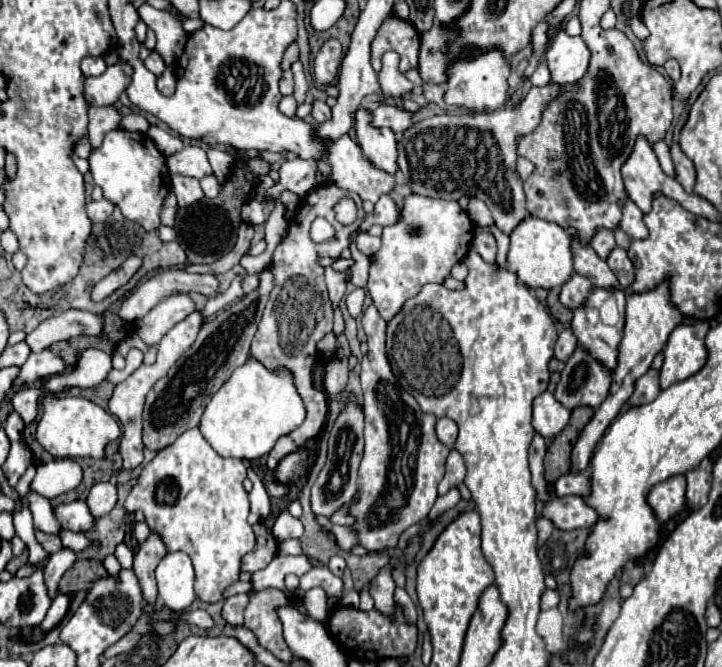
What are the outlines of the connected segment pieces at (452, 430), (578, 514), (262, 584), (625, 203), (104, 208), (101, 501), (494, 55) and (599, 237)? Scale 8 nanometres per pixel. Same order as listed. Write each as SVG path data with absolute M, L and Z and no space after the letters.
M440 418L436 422L436 436L442 444L446 444L448 448L454 448L454 442L456 442L456 436L458 436L456 422L450 420L450 418Z
M556 496L544 504L542 516L552 520L560 530L592 528L592 524L598 520L596 512L584 502L582 496Z
M278 554L266 568L252 574L252 592L260 592L264 588L278 588L286 596L298 594L298 598L302 598L304 592L292 592L284 586L284 576L286 574L302 576L310 568L312 568L312 564L308 562L308 556L282 556L282 554Z
M624 198L622 200L622 220L620 220L620 228L630 238L644 238L644 236L648 236L648 230L646 230L644 222L642 222L642 212L640 212L640 208L630 198Z
M102 198L98 202L92 200L86 206L86 212L88 212L88 216L90 216L92 222L104 222L112 214L112 210L114 210L114 204L110 200L106 200L106 198Z
M110 482L94 484L88 494L88 506L92 508L92 514L96 518L106 516L116 506L116 502L118 502L118 492L116 492L116 486Z
M500 50L484 52L476 58L462 58L448 68L448 90L446 90L446 102L470 108L472 112L482 112L482 110L496 110L504 104L506 100L506 90L508 90L508 76L510 76L510 66L508 60L504 60Z
M600 228L594 236L592 236L592 240L590 240L590 246L596 250L596 254L600 256L600 258L608 258L608 252L616 246L616 242L614 242L614 234L610 232L610 230L606 230L606 228Z

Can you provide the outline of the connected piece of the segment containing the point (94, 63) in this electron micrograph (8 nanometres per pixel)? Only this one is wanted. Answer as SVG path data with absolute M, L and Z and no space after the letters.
M86 56L86 58L82 60L82 74L84 74L84 76L100 76L104 70L106 70L104 58Z

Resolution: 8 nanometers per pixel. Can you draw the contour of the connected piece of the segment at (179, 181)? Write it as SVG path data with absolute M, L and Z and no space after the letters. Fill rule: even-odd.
M172 176L172 192L178 198L178 206L186 208L204 198L204 192L200 188L200 182L196 178L184 178L184 176Z

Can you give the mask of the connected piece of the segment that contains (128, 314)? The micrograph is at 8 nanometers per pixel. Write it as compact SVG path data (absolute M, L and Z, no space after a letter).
M166 270L148 282L140 284L120 308L120 318L136 322L144 318L160 300L172 294L198 292L204 296L214 296L218 292L218 278L214 274L190 274L186 270Z

